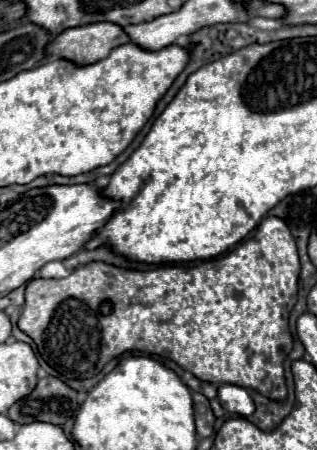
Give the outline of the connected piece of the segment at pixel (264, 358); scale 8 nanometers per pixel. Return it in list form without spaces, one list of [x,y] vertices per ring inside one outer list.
[[[267,216],[255,228],[253,234],[255,236],[247,238],[247,242],[241,242],[237,246],[237,250],[231,250],[227,256],[219,256],[219,258],[197,262],[197,264],[189,264],[189,266],[159,266],[159,268],[153,268],[153,270],[125,270],[125,268],[107,266],[103,262],[93,262],[89,266],[81,266],[81,268],[73,270],[67,278],[61,278],[61,280],[35,278],[35,280],[31,280],[27,284],[27,290],[25,290],[25,308],[23,308],[23,314],[19,316],[17,324],[37,344],[37,350],[39,350],[41,358],[45,362],[49,362],[49,366],[53,370],[57,370],[65,378],[77,378],[77,380],[81,380],[81,378],[93,378],[93,376],[97,376],[103,370],[103,366],[109,360],[113,360],[113,358],[117,358],[117,356],[121,356],[125,352],[145,352],[145,354],[157,354],[161,358],[177,362],[181,368],[185,368],[187,372],[191,372],[195,378],[199,378],[203,382],[211,382],[211,384],[225,384],[225,382],[227,384],[239,384],[241,388],[253,388],[253,390],[257,390],[259,394],[263,394],[269,400],[283,402],[285,396],[287,396],[285,376],[283,376],[283,360],[289,356],[289,352],[293,348],[293,336],[291,336],[291,330],[289,330],[289,312],[291,312],[291,308],[297,302],[299,256],[297,256],[295,240],[293,240],[287,224],[281,218]]]

